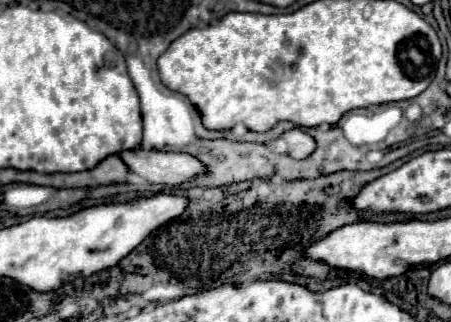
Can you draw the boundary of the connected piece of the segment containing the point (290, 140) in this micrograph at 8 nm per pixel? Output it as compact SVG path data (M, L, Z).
M293 128L293 130L285 132L283 138L289 144L289 156L291 158L309 158L317 148L317 142L309 134L301 132L299 128Z

